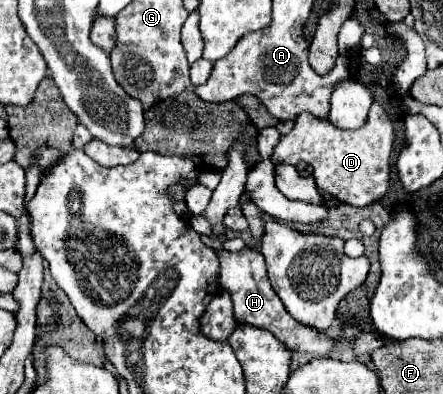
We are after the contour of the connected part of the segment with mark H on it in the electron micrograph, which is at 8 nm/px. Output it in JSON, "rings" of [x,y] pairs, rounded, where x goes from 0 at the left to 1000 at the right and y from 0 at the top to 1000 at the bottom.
{"rings":[[[549,627],[540,637],[512,637],[512,632],[490,632],[485,637],[499,668],[499,728],[521,749],[526,759],[526,794],[535,820],[549,825],[576,825],[589,835],[612,840],[652,891],[675,891],[675,896],[711,896],[711,901],[734,901],[743,896],[756,876],[761,860],[734,850],[729,840],[684,825],[675,815],[666,815],[648,784],[639,779],[634,759],[625,754],[625,744],[616,739],[607,703],[598,693],[598,662],[594,662],[594,642],[567,627]]]}

